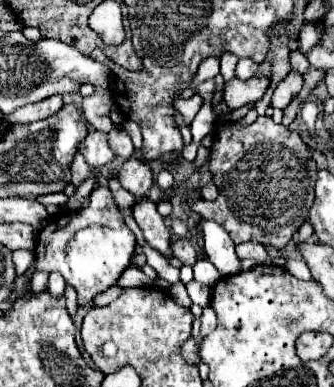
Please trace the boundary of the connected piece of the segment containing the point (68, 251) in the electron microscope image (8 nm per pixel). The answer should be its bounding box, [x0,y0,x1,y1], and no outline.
[35,187,135,305]

